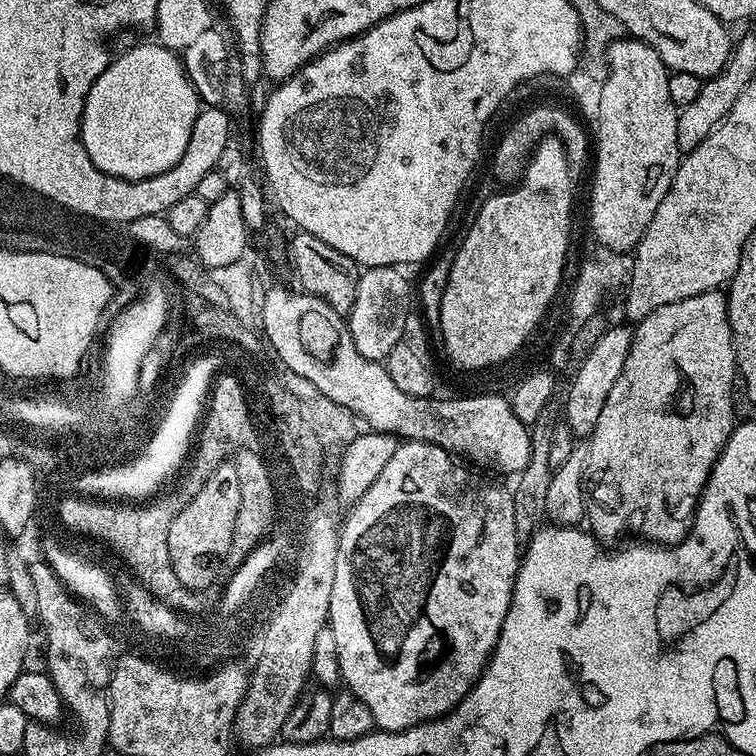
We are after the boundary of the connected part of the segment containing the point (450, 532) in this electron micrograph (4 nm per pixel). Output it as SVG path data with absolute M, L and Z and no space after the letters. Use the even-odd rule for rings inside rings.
M417 440L401 443L396 449L394 458L390 458L390 462L386 462L382 474L378 474L378 478L374 478L374 486L370 486L370 490L366 490L366 494L362 494L362 498L357 504L351 505L350 511L343 517L343 528L340 530L340 541L338 542L338 562L334 562L334 586L330 590L330 610L328 611L327 623L334 630L334 642L338 642L338 666L340 667L341 681L346 685L347 691L353 692L358 698L362 698L362 702L366 702L366 706L370 706L370 714L374 718L376 728L385 732L401 732L415 724L425 724L428 720L437 720L444 713L457 708L464 701L464 697L468 695L472 687L475 686L477 678L484 672L484 667L488 665L488 660L491 658L492 651L496 648L496 643L500 637L502 622L506 622L506 610L510 606L516 572L520 568L520 557L522 555L522 542L516 537L516 531L514 530L512 494L507 487L504 489L500 484L491 484L490 481L475 476L475 474L480 474L473 471L471 467L468 467L468 469L463 468L463 466L468 467L452 453L433 444L418 442Z

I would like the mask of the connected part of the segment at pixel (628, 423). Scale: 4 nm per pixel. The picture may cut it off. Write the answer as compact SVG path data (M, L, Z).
M723 291L703 292L694 298L682 298L682 302L670 302L670 306L658 306L658 310L650 313L646 319L635 325L632 333L630 354L626 354L626 362L618 380L606 394L606 406L602 406L602 414L598 417L598 426L594 426L588 445L588 475L586 477L586 524L593 536L601 542L616 542L623 532L637 532L637 537L665 546L678 544L686 539L692 528L692 519L696 517L698 497L703 494L716 464L720 452L726 446L737 418L732 409L732 392L738 384L736 366L736 347L732 345L732 331L728 321L728 297Z

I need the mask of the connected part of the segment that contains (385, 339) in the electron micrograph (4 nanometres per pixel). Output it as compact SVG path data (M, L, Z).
M399 267L364 268L360 274L358 290L354 294L354 306L346 313L346 319L354 344L363 358L384 361L403 338L406 320L414 312L414 288L408 285Z

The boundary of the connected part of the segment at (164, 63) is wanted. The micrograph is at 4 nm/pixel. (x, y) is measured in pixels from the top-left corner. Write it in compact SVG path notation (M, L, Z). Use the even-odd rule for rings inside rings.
M157 42L140 44L111 59L106 70L91 84L80 119L80 141L96 169L117 180L145 180L165 173L181 160L201 110L202 101L181 57Z

